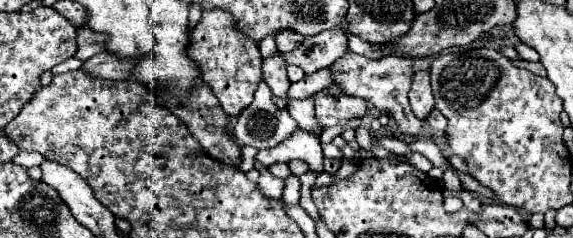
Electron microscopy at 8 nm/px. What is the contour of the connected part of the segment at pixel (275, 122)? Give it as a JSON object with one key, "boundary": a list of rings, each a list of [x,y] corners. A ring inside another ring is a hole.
{"boundary":[[[261,81],[253,103],[235,121],[237,141],[245,141],[245,145],[255,149],[271,149],[297,129],[297,121],[289,111],[277,107],[271,97],[269,87]]]}

